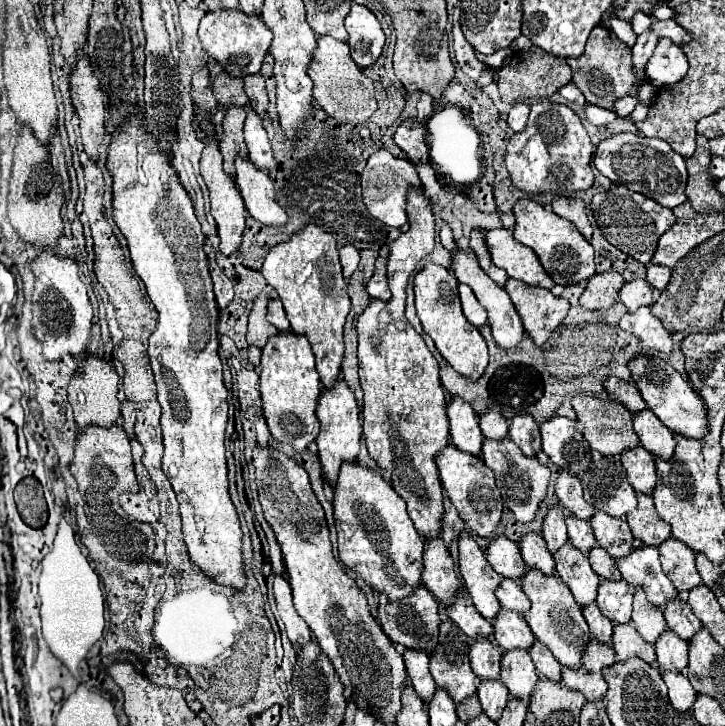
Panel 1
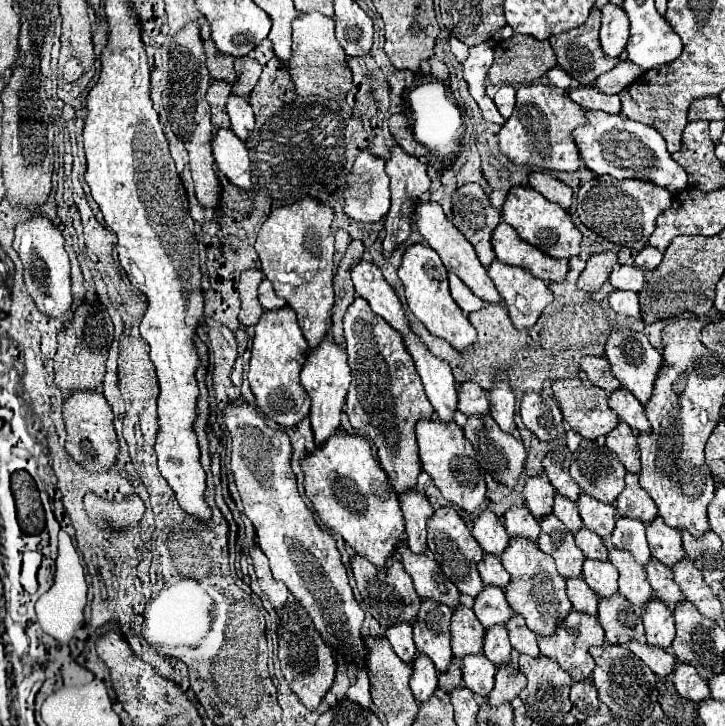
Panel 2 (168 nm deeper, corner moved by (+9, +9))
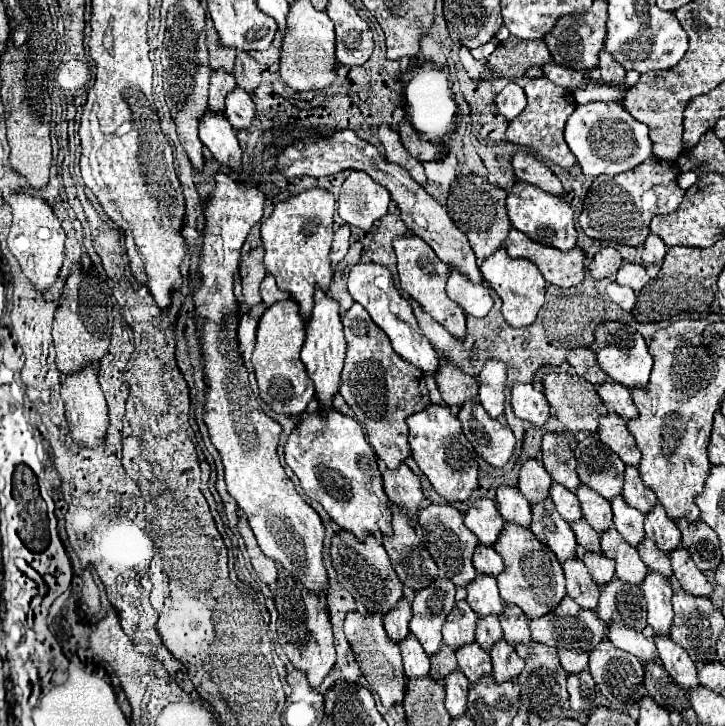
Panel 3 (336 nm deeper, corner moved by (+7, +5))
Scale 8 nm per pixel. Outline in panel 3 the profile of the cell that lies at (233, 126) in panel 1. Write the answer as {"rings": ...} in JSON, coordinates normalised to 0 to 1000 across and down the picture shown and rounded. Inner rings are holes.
{"rings":[[[297,96],[291,102],[291,118],[288,118],[288,152],[297,157],[308,157],[310,152],[310,132],[324,121],[321,102],[310,96]]]}

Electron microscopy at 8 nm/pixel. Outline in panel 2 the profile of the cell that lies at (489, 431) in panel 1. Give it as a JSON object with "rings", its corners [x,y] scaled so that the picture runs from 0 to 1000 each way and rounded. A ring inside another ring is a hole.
{"rings":[[[636,526],[630,532],[630,543],[633,543],[633,554],[630,554],[630,565],[636,565],[641,573],[666,573],[674,567],[674,551],[672,551],[672,540],[663,537],[663,532],[658,532],[655,526]]]}

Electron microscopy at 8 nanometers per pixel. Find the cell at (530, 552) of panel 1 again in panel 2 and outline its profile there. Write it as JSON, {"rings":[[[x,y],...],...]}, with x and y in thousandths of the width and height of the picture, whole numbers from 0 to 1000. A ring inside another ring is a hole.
{"rings":[[[705,697],[694,708],[694,716],[702,738],[727,738],[732,744],[741,744],[743,719],[735,713],[727,697]]]}

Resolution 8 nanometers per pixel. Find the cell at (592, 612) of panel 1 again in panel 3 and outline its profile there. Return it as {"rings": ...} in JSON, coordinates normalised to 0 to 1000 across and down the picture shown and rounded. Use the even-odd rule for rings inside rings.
{"rings":[[[801,769],[777,774],[777,788],[782,799],[782,821],[788,821],[801,837],[821,840],[826,826],[826,807],[818,802],[810,780],[804,780]]]}

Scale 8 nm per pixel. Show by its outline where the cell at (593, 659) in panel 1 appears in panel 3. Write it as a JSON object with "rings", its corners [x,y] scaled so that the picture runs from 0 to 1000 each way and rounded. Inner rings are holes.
{"rings":[[[785,821],[774,829],[774,835],[768,835],[768,840],[763,840],[760,846],[749,848],[749,851],[738,851],[730,857],[732,865],[732,879],[743,887],[752,890],[763,890],[771,898],[771,909],[774,917],[779,920],[782,928],[799,928],[804,923],[812,920],[810,915],[810,904],[812,898],[832,882],[832,860],[826,857],[823,843],[818,840],[804,840],[799,832],[793,832]]]}

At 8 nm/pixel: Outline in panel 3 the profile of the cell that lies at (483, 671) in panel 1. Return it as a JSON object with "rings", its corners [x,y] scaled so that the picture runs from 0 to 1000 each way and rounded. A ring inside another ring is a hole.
{"rings":[[[636,826],[617,848],[617,857],[611,862],[611,887],[622,890],[625,895],[641,887],[652,887],[655,865],[658,865],[658,846],[641,826]]]}

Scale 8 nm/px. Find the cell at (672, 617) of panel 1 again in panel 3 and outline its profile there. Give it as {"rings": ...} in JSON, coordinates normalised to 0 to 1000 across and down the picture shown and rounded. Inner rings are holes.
{"rings":[[[890,741],[890,744],[881,749],[879,758],[881,758],[884,771],[892,777],[895,785],[903,785],[903,788],[909,788],[909,791],[917,793],[917,796],[926,796],[926,793],[928,793],[923,766],[914,763],[914,760],[903,752],[903,747],[895,747],[895,741]]]}

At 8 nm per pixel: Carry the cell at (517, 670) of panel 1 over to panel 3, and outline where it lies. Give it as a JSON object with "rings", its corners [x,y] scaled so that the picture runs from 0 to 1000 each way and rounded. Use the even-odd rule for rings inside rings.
{"rings":[[[672,848],[672,851],[661,851],[661,868],[655,873],[655,884],[666,893],[666,895],[677,895],[686,884],[694,882],[694,868],[688,860],[686,848]]]}

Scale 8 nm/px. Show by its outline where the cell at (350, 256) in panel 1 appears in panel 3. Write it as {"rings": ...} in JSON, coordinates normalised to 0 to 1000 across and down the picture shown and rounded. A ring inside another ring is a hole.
{"rings":[[[473,309],[473,311],[465,311],[462,314],[462,328],[459,328],[459,342],[457,342],[457,361],[459,361],[459,366],[465,364],[465,361],[470,361],[473,358],[473,353],[479,350],[479,344],[481,344],[481,311],[479,309]]]}

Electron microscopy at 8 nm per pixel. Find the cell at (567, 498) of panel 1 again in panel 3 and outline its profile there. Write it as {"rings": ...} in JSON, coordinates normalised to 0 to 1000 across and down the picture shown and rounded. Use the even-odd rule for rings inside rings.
{"rings":[[[788,595],[777,598],[752,598],[746,614],[749,642],[757,650],[760,661],[779,669],[785,678],[793,678],[799,658],[793,650],[793,601]]]}

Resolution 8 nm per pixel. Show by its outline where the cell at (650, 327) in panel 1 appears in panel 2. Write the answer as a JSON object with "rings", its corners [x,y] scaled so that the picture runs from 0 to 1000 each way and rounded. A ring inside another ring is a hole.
{"rings":[[[846,399],[840,408],[840,419],[848,430],[881,438],[881,413],[876,402],[859,402],[859,399]]]}

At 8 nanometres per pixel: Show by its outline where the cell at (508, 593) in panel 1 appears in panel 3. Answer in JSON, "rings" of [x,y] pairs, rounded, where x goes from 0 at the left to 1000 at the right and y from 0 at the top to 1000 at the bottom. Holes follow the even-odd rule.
{"rings":[[[661,752],[655,758],[655,769],[652,769],[652,780],[661,791],[672,791],[672,793],[688,793],[694,788],[694,771],[691,766],[674,755],[674,752]]]}

